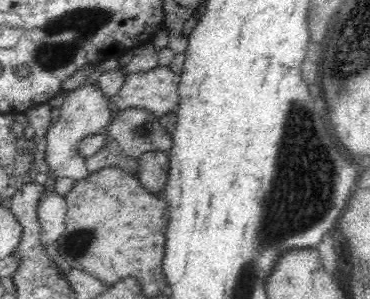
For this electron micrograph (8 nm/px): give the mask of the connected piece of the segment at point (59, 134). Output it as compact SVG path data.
M81 85L68 94L63 106L60 106L58 121L46 132L45 162L55 179L74 182L90 174L86 158L79 153L79 144L89 136L106 131L110 122L109 100L103 97L99 87Z

